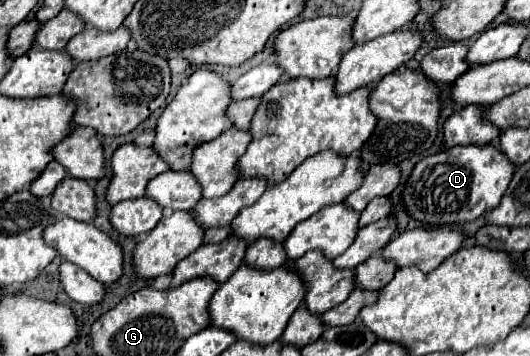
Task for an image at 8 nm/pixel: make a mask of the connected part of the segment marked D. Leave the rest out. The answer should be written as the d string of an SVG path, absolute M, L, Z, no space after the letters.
M456 145L422 159L402 193L408 213L426 227L450 227L494 209L514 173L514 165L494 145Z

